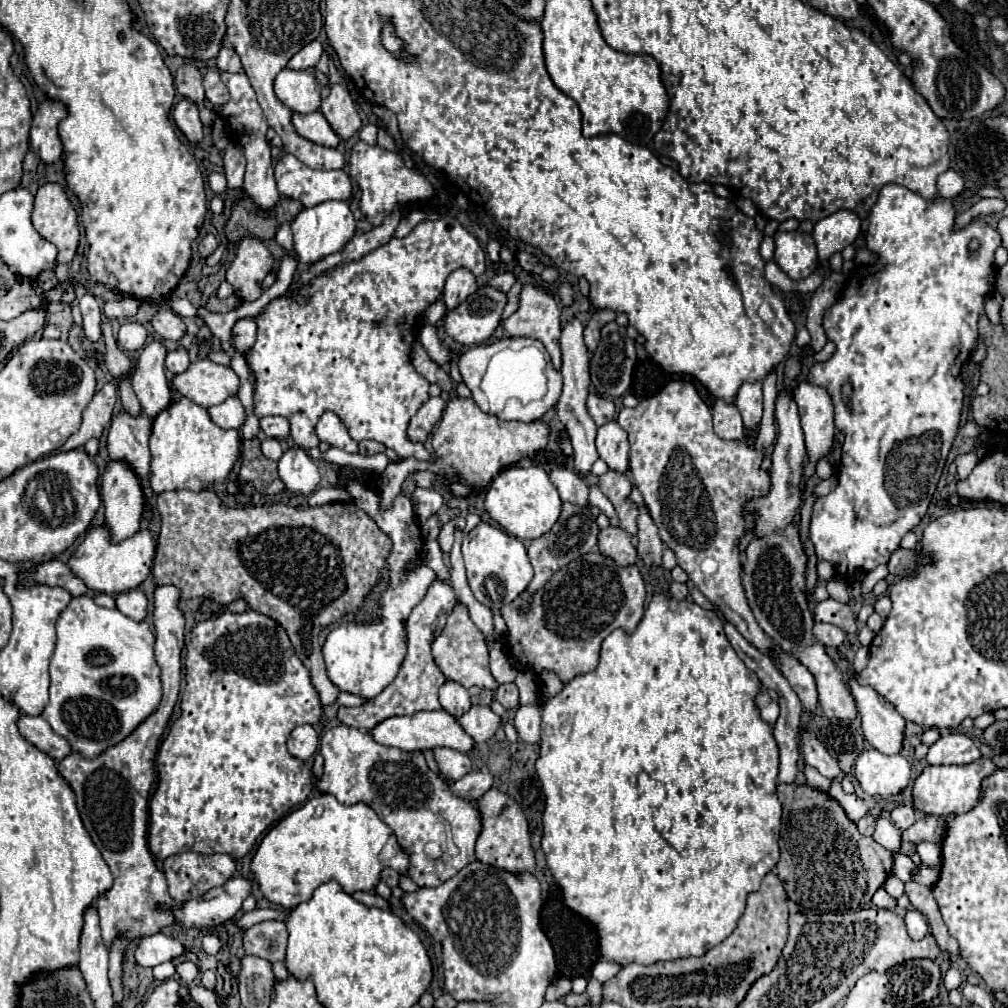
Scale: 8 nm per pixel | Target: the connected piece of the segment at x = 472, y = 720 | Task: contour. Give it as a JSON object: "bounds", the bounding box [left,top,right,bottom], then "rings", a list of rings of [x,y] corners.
{"bounds":[460,706,502,744],"rings":[[[472,706],[460,718],[460,724],[480,744],[490,740],[496,734],[496,730],[502,726],[502,720],[488,706]]]}

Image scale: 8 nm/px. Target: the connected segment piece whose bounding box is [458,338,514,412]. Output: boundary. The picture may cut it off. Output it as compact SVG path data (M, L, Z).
M502 338L502 340L496 340L492 344L484 344L482 346L482 356L462 356L460 362L458 362L460 374L462 374L464 382L466 382L466 386L472 390L472 398L476 398L482 412L488 412L488 400L486 400L484 392L480 390L480 378L486 372L490 358L496 352L508 348L510 340L514 340L514 338Z

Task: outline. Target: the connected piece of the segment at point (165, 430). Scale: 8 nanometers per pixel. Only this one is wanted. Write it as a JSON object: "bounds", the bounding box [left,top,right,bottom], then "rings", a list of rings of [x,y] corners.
{"bounds":[150,400,240,494],"rings":[[[192,400],[172,402],[162,410],[152,424],[150,436],[150,488],[156,494],[168,490],[200,492],[212,484],[222,484],[232,472],[240,456],[238,430],[224,430],[210,420],[204,406]]]}

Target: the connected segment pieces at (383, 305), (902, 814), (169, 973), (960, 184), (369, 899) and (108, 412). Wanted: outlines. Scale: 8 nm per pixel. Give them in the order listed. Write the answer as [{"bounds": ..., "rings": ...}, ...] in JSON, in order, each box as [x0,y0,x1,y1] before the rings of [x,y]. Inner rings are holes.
[{"bounds":[246,216,486,460],"rings":[[[444,216],[436,222],[420,222],[406,238],[390,240],[388,244],[368,252],[366,258],[336,266],[312,278],[304,288],[274,298],[258,316],[256,342],[246,352],[246,362],[254,372],[254,416],[284,416],[290,420],[292,440],[296,446],[310,450],[320,446],[314,424],[322,412],[334,412],[348,428],[350,436],[360,440],[376,440],[392,448],[400,458],[414,456],[426,460],[424,444],[408,438],[408,422],[428,400],[428,382],[422,378],[410,360],[412,346],[422,328],[422,314],[434,304],[444,288],[444,280],[456,268],[470,268],[476,276],[486,270],[484,252],[478,240],[454,218]]]},{"bounds":[890,806,916,830],"rings":[[[896,806],[896,808],[890,812],[890,820],[892,820],[900,830],[908,830],[908,828],[916,822],[914,808],[908,808],[908,806]]]},{"bounds":[154,962,176,982],"rings":[[[164,962],[164,964],[158,964],[158,966],[154,968],[154,978],[156,978],[158,982],[170,980],[174,974],[176,974],[176,968],[174,968],[172,962]]]},{"bounds":[938,170,964,198],"rings":[[[946,170],[942,178],[938,176],[938,194],[942,198],[954,198],[962,192],[962,188],[964,188],[964,180],[954,170]]]},{"bounds":[354,892,388,910],"rings":[[[356,892],[354,898],[362,904],[366,904],[366,906],[378,906],[378,908],[384,908],[384,910],[388,908],[388,902],[384,898],[380,898],[378,894],[374,894],[374,892]]]},{"bounds":[54,384,116,452],"rings":[[[106,384],[100,392],[94,394],[92,402],[86,406],[80,430],[76,434],[72,434],[66,440],[66,444],[54,452],[70,452],[74,448],[82,448],[86,444],[86,440],[90,440],[90,438],[100,440],[114,414],[114,408],[116,408],[116,386]]]}]

